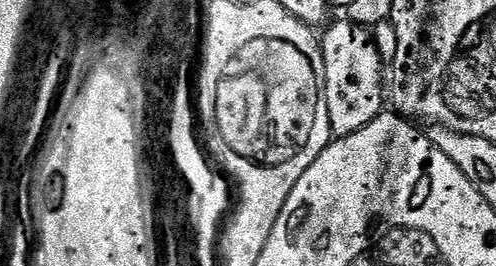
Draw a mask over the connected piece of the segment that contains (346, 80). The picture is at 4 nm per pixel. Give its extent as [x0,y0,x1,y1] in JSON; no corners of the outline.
[321,18,385,138]

